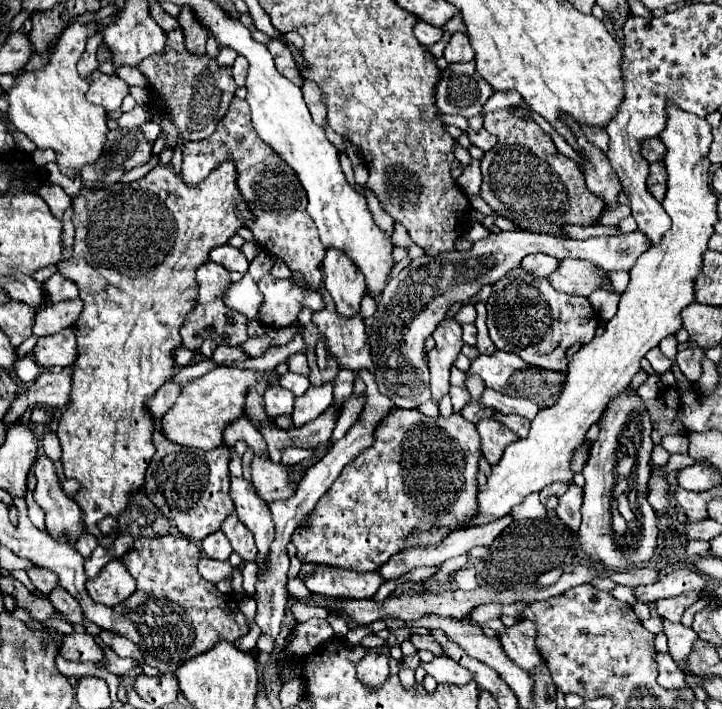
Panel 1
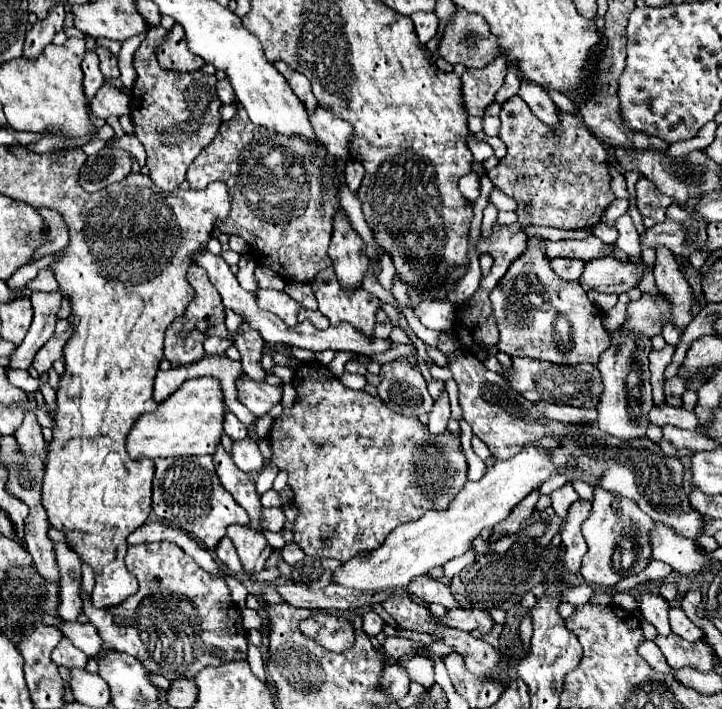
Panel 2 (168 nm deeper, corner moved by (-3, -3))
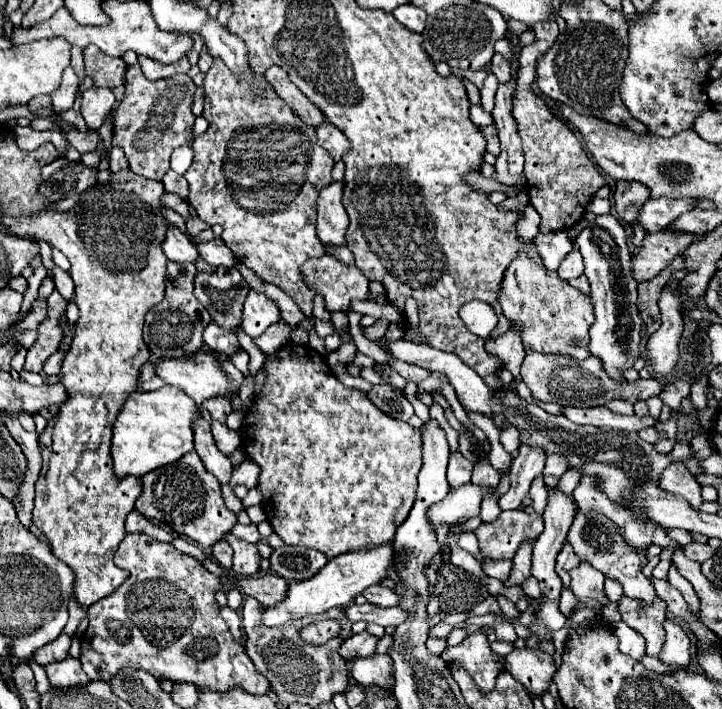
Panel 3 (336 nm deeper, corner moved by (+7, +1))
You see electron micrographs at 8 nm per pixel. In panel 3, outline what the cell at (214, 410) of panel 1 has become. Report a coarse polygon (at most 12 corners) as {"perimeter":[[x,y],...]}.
{"perimeter":[[133,391],[113,423],[119,479],[193,451],[197,405]]}

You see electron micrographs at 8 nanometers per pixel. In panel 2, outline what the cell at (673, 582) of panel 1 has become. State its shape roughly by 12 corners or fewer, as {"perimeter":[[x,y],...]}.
{"perimeter":[[615,593],[613,603],[637,611],[637,599],[631,593]]}

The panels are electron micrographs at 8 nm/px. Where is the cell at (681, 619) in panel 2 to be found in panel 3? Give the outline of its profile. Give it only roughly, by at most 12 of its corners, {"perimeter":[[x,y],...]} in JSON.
{"perimeter":[[665,621],[667,641],[657,659],[675,669],[689,665],[689,637]]}

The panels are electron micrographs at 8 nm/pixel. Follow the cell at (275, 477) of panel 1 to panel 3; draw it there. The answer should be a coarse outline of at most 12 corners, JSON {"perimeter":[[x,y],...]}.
{"perimeter":[[211,421],[213,439],[221,453],[241,445],[237,431],[225,423]]}

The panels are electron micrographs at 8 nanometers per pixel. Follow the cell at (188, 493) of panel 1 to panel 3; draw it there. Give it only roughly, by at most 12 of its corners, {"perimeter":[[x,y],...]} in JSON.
{"perimeter":[[195,451],[145,475],[135,509],[203,549],[237,523]]}

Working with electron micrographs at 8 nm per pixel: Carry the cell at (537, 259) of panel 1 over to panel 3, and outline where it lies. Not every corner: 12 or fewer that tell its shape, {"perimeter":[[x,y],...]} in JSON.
{"perimeter":[[573,249],[559,265],[561,279],[583,275],[581,255]]}

